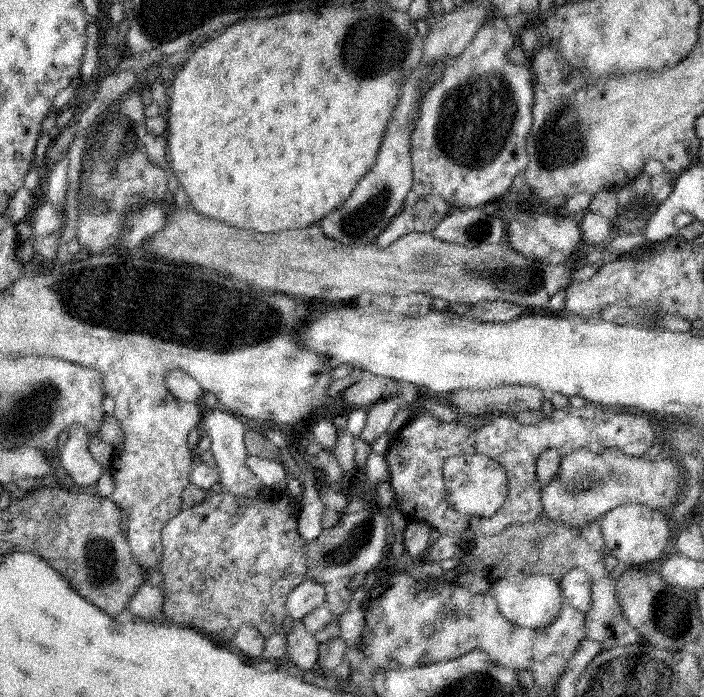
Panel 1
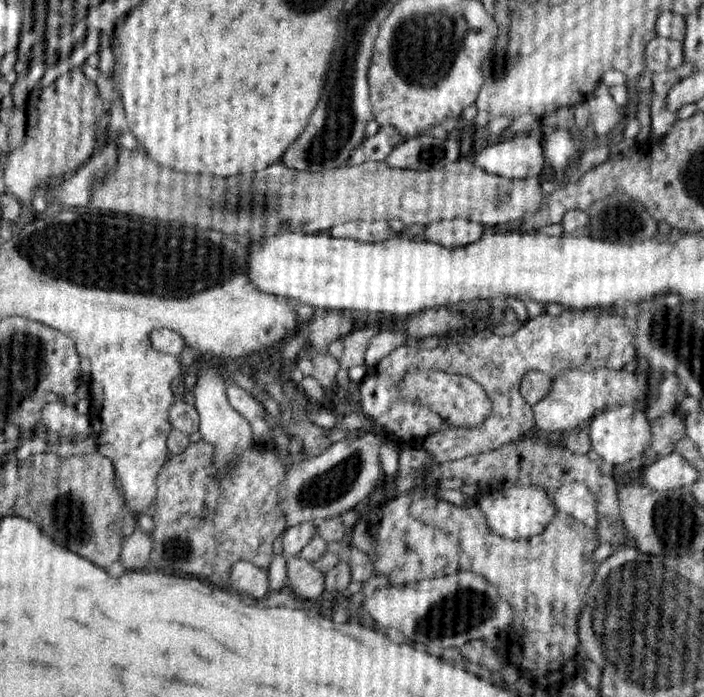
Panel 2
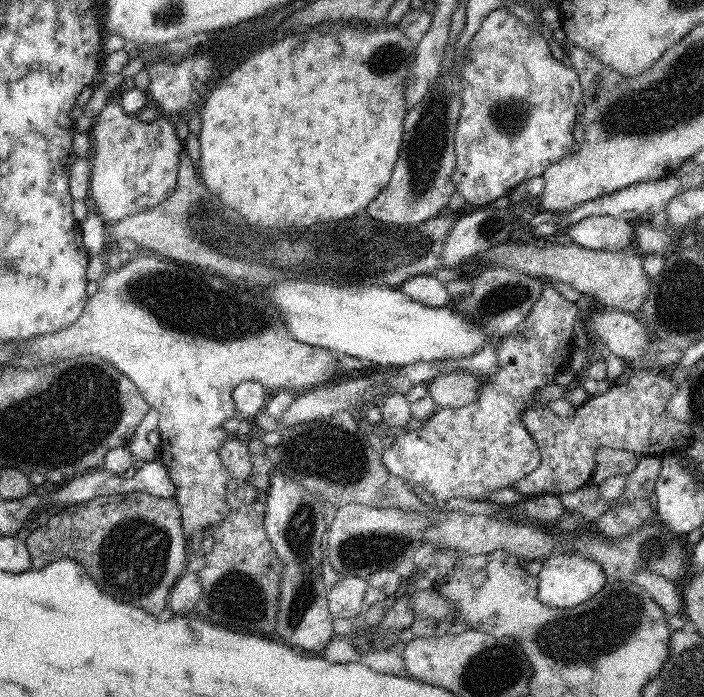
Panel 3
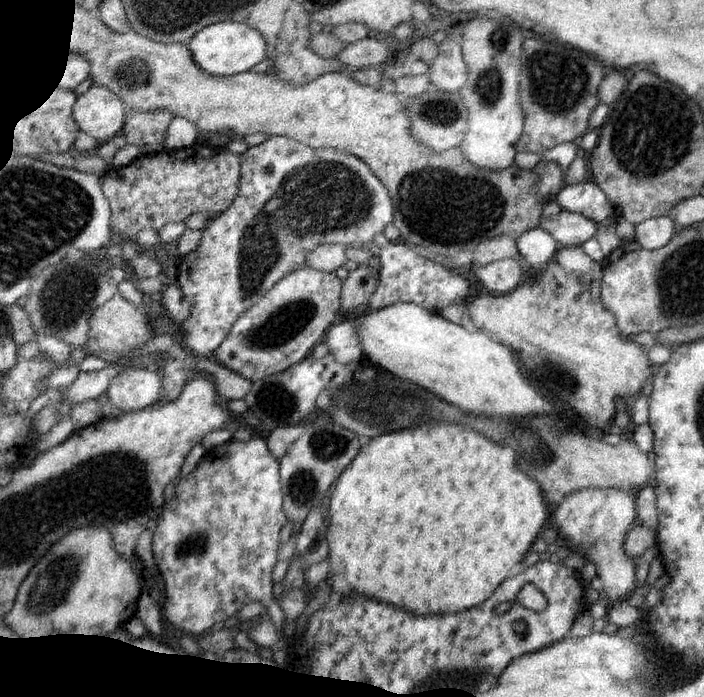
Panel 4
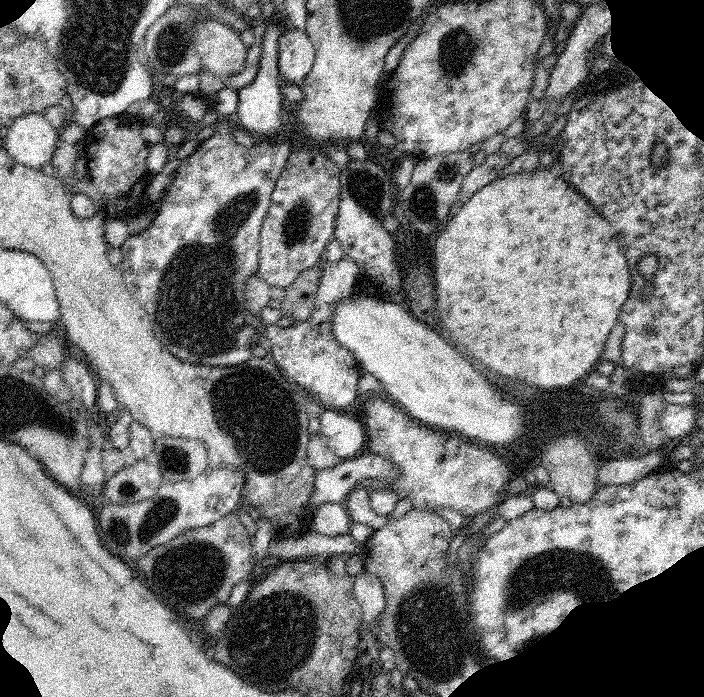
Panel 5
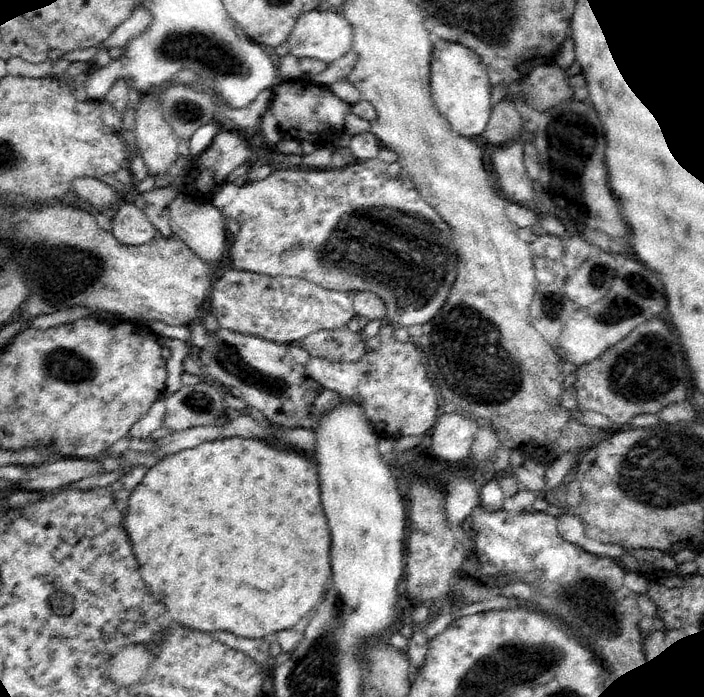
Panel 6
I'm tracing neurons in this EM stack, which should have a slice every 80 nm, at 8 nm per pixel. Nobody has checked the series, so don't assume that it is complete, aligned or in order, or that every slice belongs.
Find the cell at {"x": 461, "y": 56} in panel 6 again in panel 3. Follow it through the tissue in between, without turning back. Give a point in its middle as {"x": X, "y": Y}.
{"x": 566, "y": 581}

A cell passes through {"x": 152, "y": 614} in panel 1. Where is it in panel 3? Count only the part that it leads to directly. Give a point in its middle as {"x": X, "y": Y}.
{"x": 185, "y": 595}

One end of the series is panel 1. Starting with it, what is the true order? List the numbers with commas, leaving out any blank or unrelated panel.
1, 2, 3, 4, 5, 6

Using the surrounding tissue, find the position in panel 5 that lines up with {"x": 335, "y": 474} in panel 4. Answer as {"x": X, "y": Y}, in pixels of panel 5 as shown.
{"x": 455, "y": 203}

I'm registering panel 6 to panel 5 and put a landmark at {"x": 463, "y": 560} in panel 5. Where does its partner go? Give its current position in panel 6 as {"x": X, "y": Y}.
{"x": 508, "y": 605}

